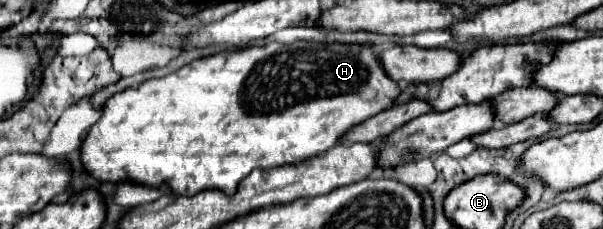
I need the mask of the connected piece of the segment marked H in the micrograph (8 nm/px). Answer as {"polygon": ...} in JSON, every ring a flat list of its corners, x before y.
{"polygon":[[298,40,288,46,268,42,262,46,222,50,194,60,164,78,146,80,136,88,116,92,104,104,102,118,82,142,82,162,98,180,118,182,130,174,142,186,168,182,182,196,192,196,206,188,234,194,238,182,254,168,272,168,324,154,350,128,390,108,400,92,400,86,388,78,370,42,324,44]]}

